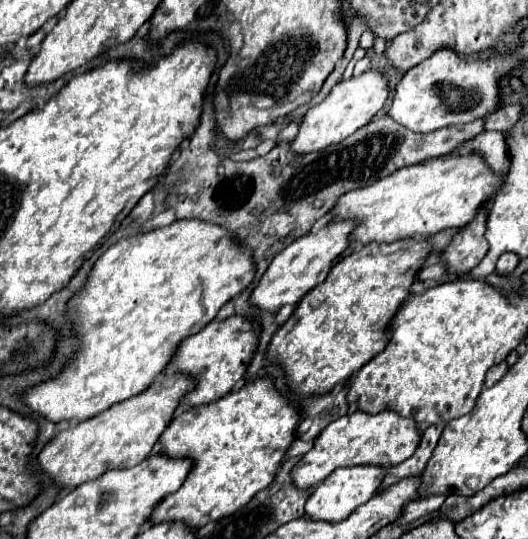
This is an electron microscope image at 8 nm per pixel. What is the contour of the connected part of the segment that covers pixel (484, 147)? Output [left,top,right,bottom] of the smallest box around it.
[457,132,511,174]

